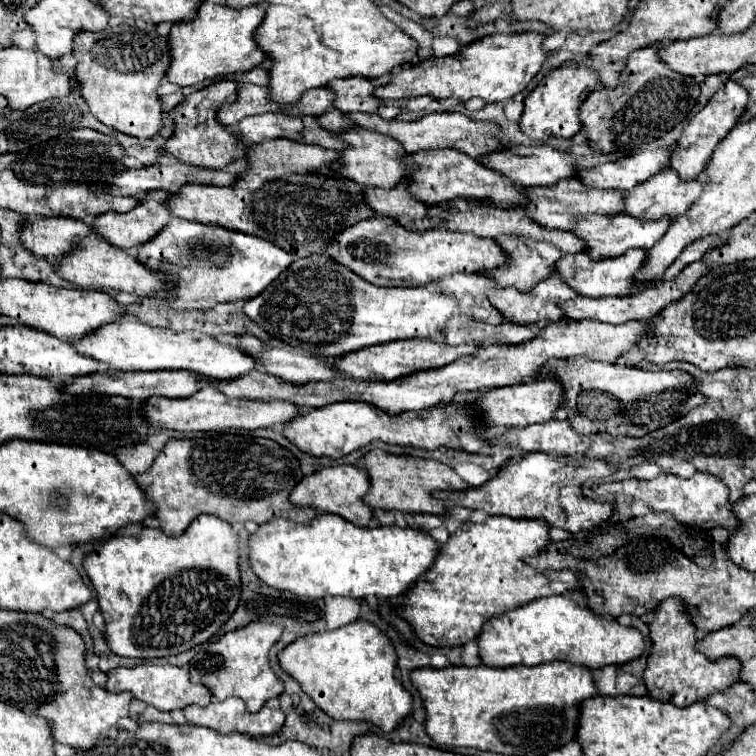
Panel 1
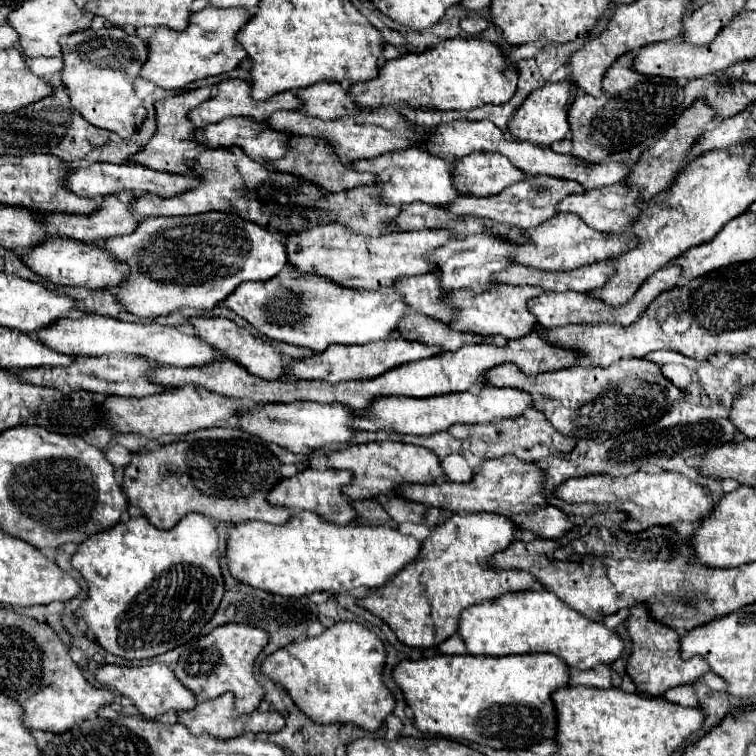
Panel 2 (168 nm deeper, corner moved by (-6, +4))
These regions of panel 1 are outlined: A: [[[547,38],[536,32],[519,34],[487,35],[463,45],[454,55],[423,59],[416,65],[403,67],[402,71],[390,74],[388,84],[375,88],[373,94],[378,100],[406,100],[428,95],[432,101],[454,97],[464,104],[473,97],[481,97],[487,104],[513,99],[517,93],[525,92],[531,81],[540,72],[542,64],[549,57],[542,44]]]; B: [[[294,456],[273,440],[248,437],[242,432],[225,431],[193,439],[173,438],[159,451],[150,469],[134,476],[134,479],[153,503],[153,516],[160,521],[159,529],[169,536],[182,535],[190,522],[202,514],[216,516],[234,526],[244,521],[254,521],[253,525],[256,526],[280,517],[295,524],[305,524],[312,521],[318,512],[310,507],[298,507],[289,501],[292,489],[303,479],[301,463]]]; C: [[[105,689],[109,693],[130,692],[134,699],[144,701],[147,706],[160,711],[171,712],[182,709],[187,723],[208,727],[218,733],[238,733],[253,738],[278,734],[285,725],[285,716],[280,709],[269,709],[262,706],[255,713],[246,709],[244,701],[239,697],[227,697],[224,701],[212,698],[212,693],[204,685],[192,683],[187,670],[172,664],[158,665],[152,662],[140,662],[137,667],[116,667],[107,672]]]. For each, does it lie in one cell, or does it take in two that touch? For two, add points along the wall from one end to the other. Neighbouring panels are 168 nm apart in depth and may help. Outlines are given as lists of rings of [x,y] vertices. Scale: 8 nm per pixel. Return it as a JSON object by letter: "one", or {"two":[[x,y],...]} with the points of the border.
{"A":"one","B":"one","C":{"two":[[213,700],[202,706],[189,704],[182,709]]}}

